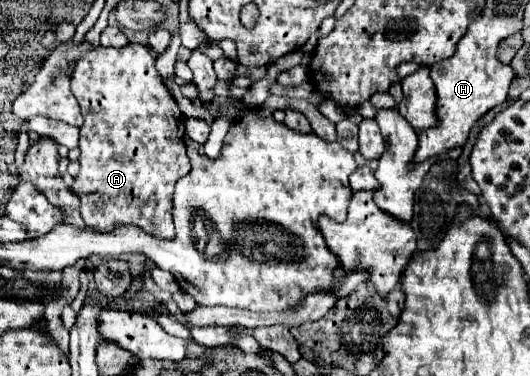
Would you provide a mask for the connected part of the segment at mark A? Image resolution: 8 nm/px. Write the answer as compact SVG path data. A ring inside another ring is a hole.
M130 42L122 48L98 46L92 54L78 60L72 74L72 94L76 96L84 124L80 128L80 172L72 190L82 200L82 218L86 226L96 230L110 230L116 222L134 224L144 232L158 238L174 238L172 224L172 196L180 176L190 170L184 144L184 114L180 112L174 96L162 82L154 68L156 58L144 44Z

